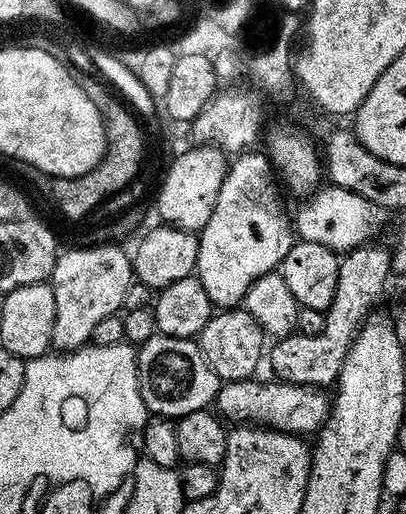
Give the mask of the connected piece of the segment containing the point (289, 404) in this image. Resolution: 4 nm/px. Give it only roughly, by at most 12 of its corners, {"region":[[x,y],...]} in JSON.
{"region":[[256,377],[224,383],[221,420],[289,435],[319,432],[325,388]]}

